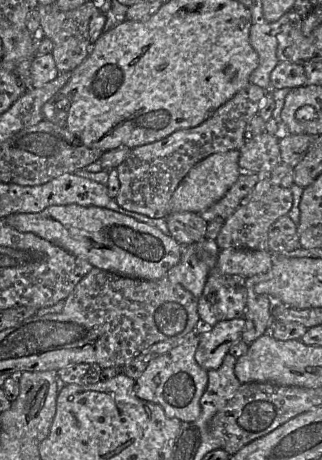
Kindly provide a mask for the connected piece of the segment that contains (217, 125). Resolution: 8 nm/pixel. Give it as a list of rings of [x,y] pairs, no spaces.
[[[249,83],[202,124],[177,130],[161,140],[132,149],[116,168],[120,182],[115,197],[117,204],[125,210],[150,218],[166,218],[170,213],[170,200],[174,191],[192,167],[212,154],[239,150],[245,144],[247,123],[259,112],[266,92]]]

